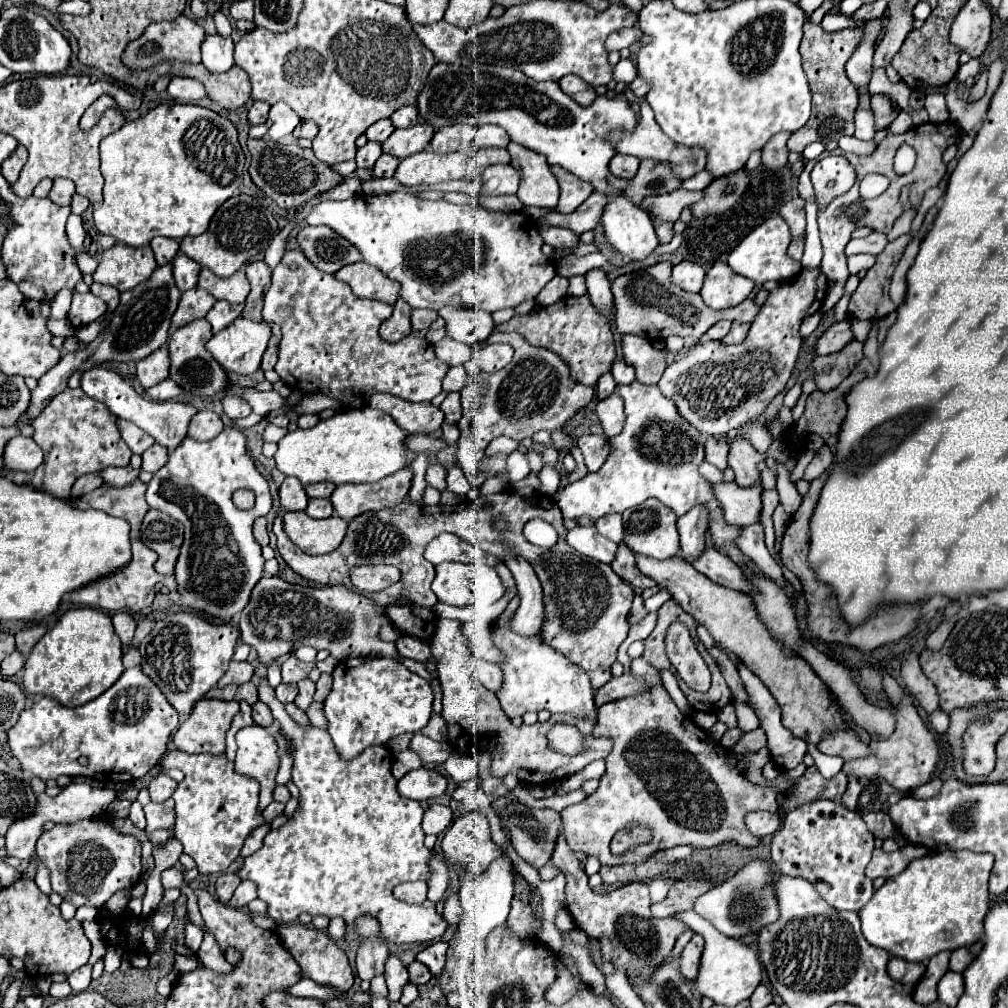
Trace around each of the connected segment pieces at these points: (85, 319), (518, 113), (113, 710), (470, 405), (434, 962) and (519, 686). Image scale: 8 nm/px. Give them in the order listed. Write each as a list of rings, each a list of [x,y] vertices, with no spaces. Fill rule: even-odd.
[[[91,291],[89,293],[73,293],[67,317],[73,329],[85,327],[99,317],[103,317],[103,299],[95,297]]]
[[[437,63],[417,99],[417,109],[435,129],[455,123],[467,123],[473,127],[487,123],[499,125],[507,131],[513,143],[543,153],[549,165],[561,165],[579,179],[593,183],[595,191],[603,193],[615,191],[605,181],[611,173],[609,161],[615,155],[609,135],[633,131],[637,125],[637,113],[625,99],[597,97],[589,107],[581,107],[561,91],[559,83],[539,83],[521,71],[499,65],[463,67]]]
[[[133,667],[123,671],[113,687],[87,705],[69,709],[51,697],[43,697],[21,713],[7,737],[21,769],[41,781],[57,779],[59,775],[81,775],[103,783],[131,783],[159,763],[177,725],[177,711],[173,711],[161,689],[141,667]],[[79,757],[85,757],[87,763],[81,765]]]
[[[493,331],[485,343],[509,343],[515,355],[501,371],[479,375],[467,381],[461,391],[463,419],[459,421],[461,435],[457,439],[455,459],[473,487],[481,487],[487,479],[487,473],[481,471],[481,461],[491,439],[507,435],[521,443],[541,429],[549,433],[565,429],[567,421],[593,399],[593,387],[577,385],[577,381],[569,377],[569,365],[557,357],[557,353],[529,345],[519,333]]]
[[[439,941],[427,949],[423,949],[419,955],[417,955],[417,961],[421,961],[423,965],[429,967],[429,971],[439,977],[443,967],[445,967],[445,953],[447,953],[447,943],[445,941]]]
[[[509,625],[495,627],[493,641],[507,657],[499,665],[503,669],[503,689],[497,693],[497,699],[509,719],[523,717],[523,713],[527,711],[541,711],[541,709],[547,709],[551,713],[569,713],[573,717],[593,715],[593,719],[597,719],[593,689],[583,669],[573,665],[561,653],[557,655],[557,651],[551,649],[543,639],[539,637],[527,639],[515,635]]]

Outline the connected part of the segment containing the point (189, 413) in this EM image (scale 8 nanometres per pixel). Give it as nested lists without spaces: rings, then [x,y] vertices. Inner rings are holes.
[[[100,366],[81,375],[81,389],[89,397],[105,403],[109,407],[109,411],[113,415],[117,415],[119,419],[127,419],[127,421],[133,421],[135,425],[139,425],[159,445],[167,447],[169,451],[173,451],[173,449],[177,449],[181,445],[181,439],[185,439],[185,435],[187,435],[189,421],[197,413],[197,409],[193,405],[185,405],[185,403],[179,403],[179,401],[151,401],[151,399],[147,401],[131,387],[131,383],[127,383],[115,371]]]

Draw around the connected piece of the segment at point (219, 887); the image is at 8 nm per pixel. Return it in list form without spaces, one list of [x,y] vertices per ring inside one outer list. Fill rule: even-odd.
[[[223,873],[217,881],[215,881],[215,895],[221,903],[229,903],[233,891],[237,889],[237,885],[241,883],[241,879],[237,879],[235,873]]]

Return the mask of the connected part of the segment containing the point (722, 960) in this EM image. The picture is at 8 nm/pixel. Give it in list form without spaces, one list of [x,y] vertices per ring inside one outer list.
[[[693,910],[677,913],[677,919],[683,921],[693,931],[701,933],[705,939],[701,967],[699,967],[697,979],[693,981],[693,989],[701,997],[709,997],[713,1003],[727,1005],[727,1007],[735,1007],[737,1003],[749,999],[751,993],[755,991],[755,987],[761,983],[761,961],[759,961],[757,953],[749,945],[743,945],[737,939],[721,935],[709,921],[701,919],[697,913],[693,913]]]

